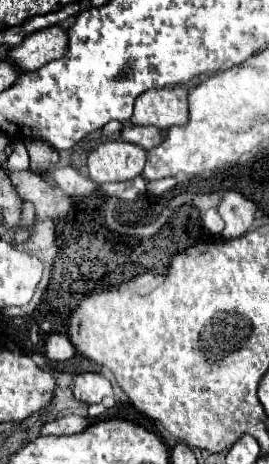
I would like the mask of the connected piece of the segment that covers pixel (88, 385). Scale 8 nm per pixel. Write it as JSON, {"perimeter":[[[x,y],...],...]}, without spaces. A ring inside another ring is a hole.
{"perimeter":[[[84,372],[76,378],[74,398],[86,404],[98,404],[106,396],[112,396],[112,384],[96,372]]]}

